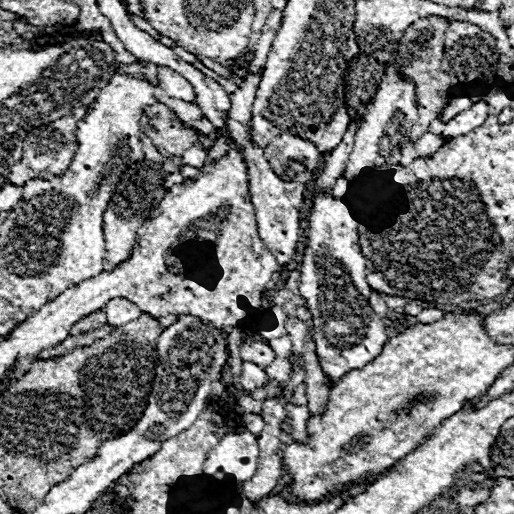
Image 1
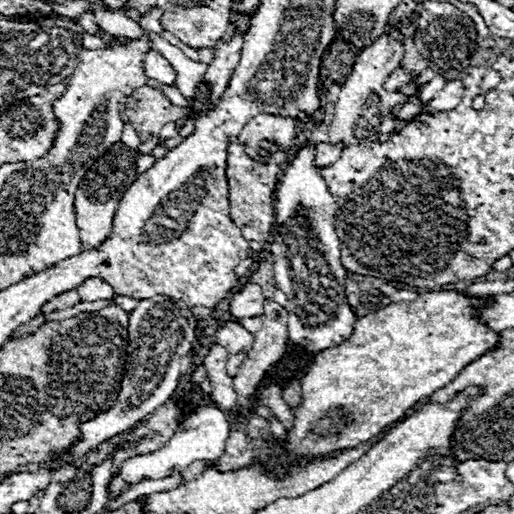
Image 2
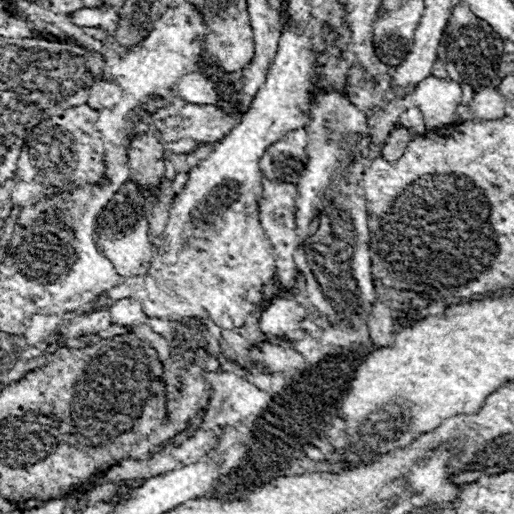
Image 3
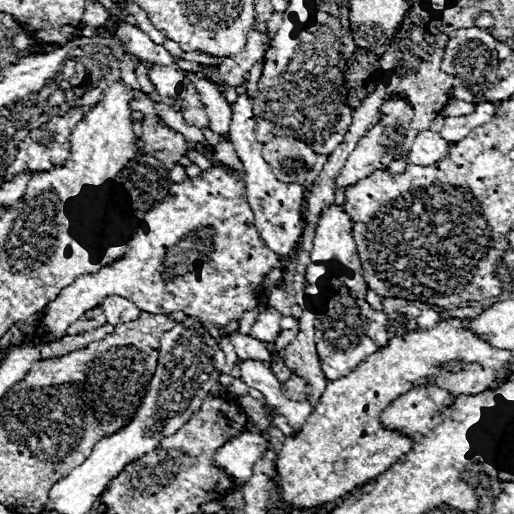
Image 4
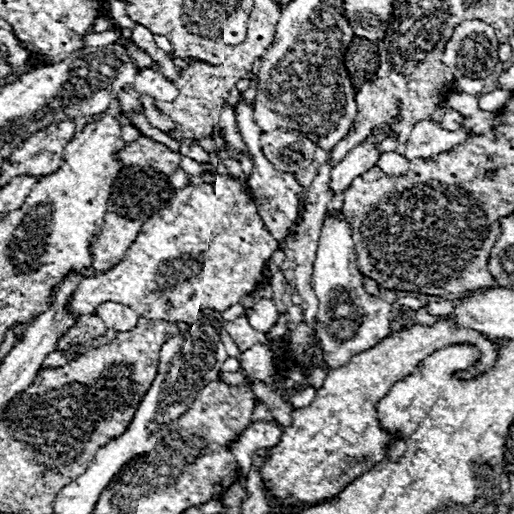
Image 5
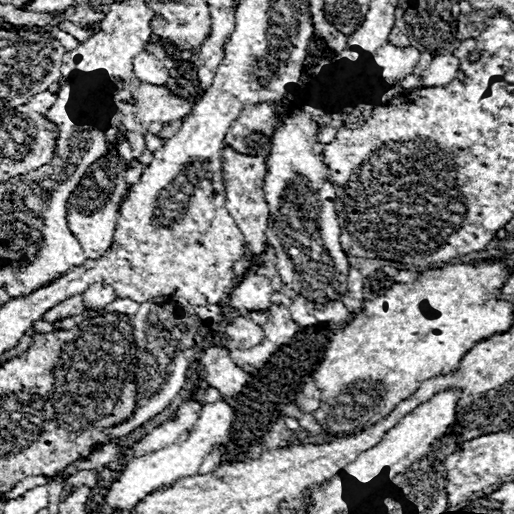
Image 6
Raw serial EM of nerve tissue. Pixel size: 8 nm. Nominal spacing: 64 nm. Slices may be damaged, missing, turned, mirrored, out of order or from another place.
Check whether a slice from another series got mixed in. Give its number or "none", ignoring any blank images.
none

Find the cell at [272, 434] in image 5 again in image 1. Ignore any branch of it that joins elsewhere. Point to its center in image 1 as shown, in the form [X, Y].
[234, 460]

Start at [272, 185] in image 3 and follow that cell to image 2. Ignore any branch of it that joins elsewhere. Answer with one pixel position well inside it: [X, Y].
[251, 185]

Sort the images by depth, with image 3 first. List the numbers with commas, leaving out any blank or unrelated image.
3, 6, 2, 1, 4, 5

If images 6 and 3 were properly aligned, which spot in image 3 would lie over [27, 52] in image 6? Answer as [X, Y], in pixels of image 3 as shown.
[68, 65]

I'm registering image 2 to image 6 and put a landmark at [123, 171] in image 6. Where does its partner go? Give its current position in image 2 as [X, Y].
[131, 168]

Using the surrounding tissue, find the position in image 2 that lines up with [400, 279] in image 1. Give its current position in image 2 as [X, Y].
[372, 262]

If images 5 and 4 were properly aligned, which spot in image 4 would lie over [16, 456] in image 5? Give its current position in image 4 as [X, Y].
[17, 446]

